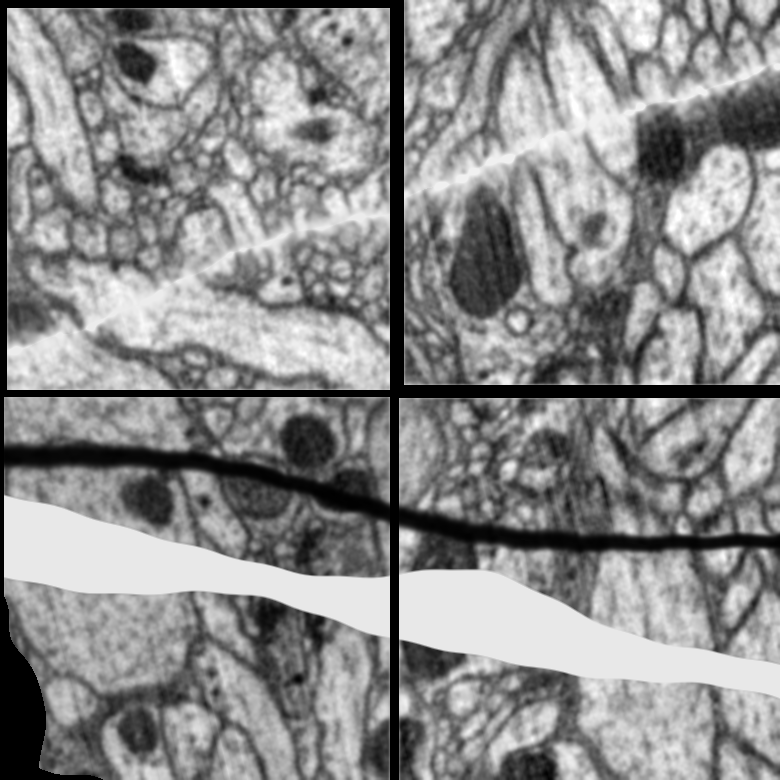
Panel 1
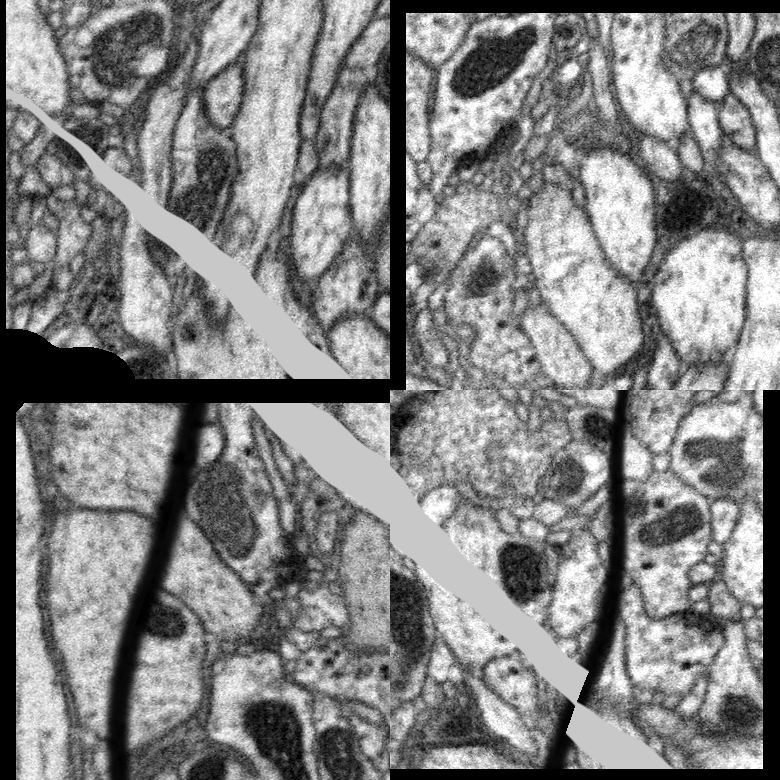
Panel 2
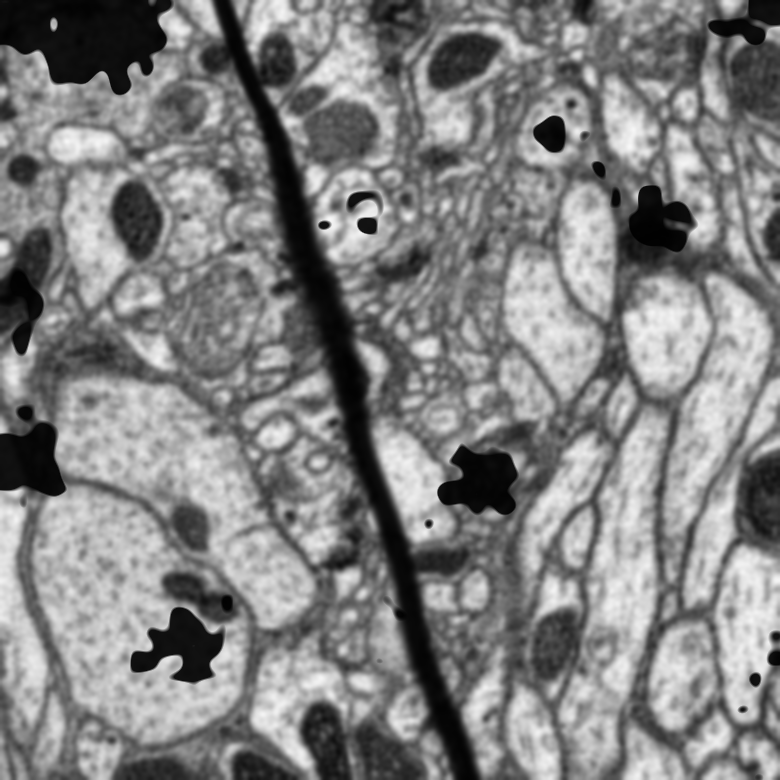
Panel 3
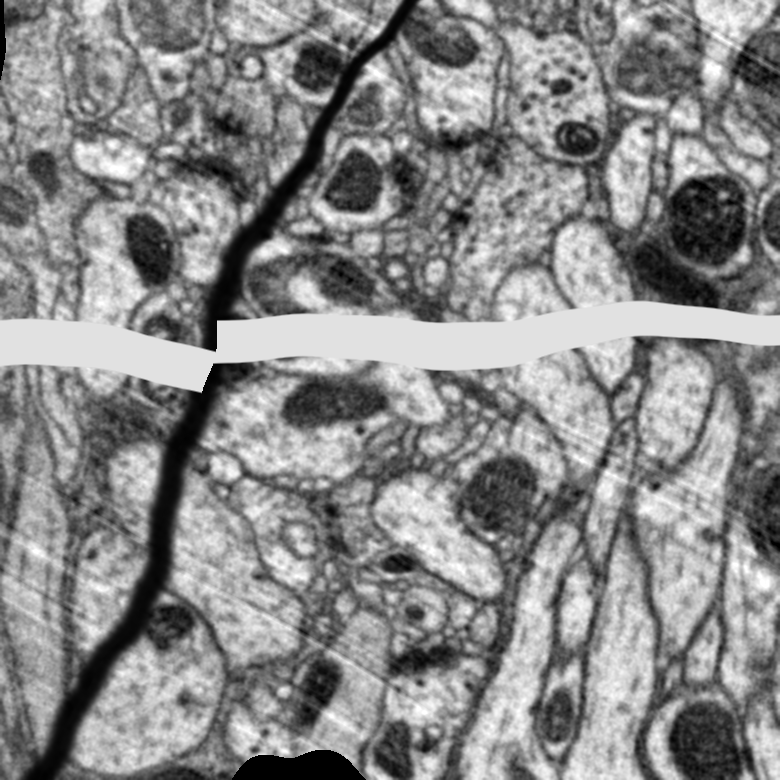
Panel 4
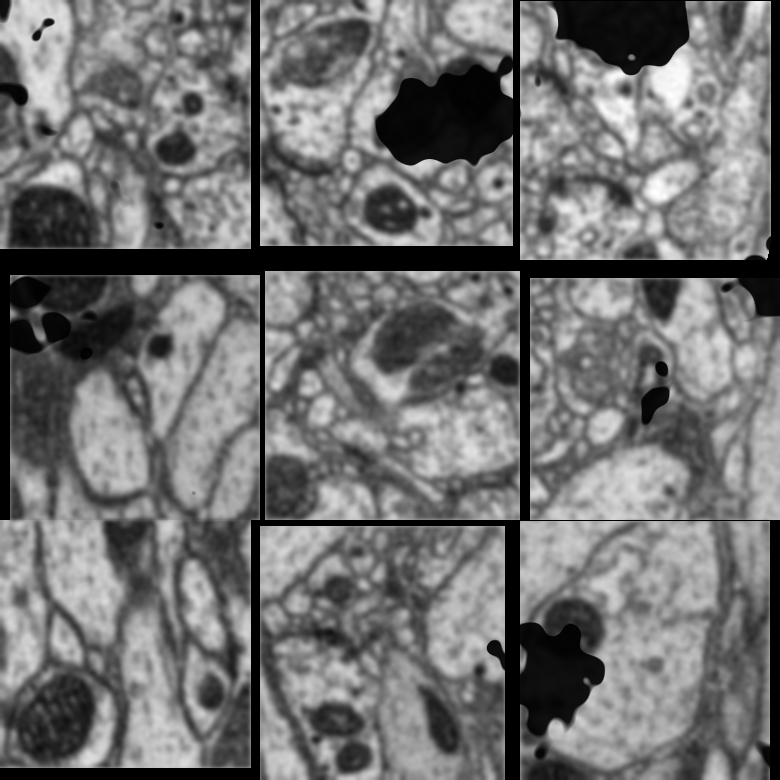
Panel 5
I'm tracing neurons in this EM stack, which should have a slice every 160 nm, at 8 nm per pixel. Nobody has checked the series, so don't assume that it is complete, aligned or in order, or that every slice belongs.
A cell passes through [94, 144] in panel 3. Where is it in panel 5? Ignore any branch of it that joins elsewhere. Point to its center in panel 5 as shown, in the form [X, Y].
[677, 174]

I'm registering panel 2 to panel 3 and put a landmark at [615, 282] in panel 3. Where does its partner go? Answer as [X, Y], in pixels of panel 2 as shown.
[652, 273]

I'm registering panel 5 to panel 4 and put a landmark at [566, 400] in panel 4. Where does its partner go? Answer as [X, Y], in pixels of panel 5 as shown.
[214, 399]

